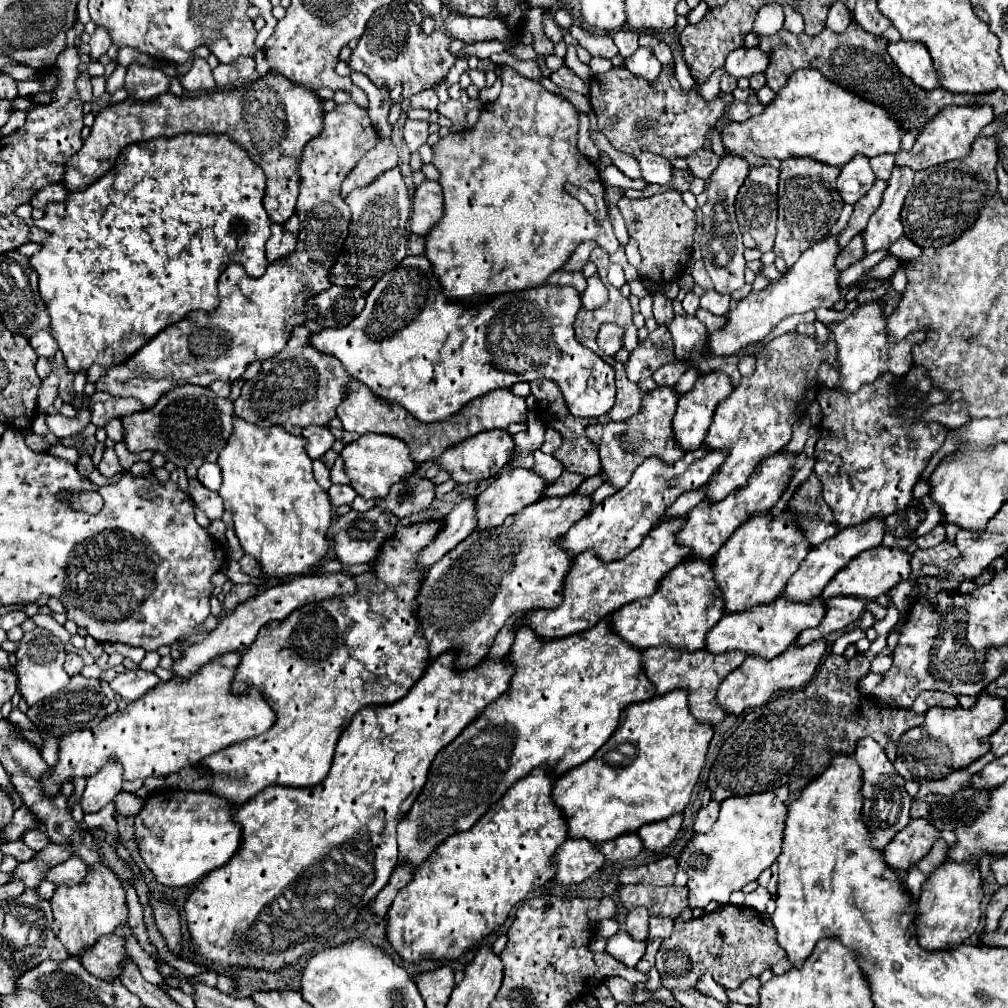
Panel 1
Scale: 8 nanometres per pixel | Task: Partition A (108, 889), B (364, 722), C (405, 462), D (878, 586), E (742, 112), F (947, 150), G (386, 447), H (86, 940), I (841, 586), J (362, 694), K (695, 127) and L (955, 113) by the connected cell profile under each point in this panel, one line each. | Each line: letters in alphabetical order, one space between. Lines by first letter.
A H
B
C G
D I
E
F L
J
K

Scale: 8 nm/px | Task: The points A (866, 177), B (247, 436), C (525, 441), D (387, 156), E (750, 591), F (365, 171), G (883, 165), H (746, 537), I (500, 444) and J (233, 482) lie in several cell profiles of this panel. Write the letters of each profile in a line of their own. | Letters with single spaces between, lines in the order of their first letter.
A
B J
C
D F
E H
G
I

